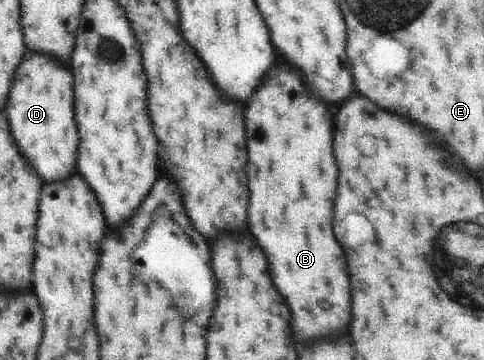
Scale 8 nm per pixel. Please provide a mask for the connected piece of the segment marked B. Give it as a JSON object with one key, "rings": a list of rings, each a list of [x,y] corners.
{"rings":[[[279,63],[273,67],[273,71],[269,71],[267,79],[261,83],[261,87],[255,91],[255,95],[251,95],[249,103],[247,103],[247,111],[245,111],[245,125],[247,125],[247,151],[249,151],[249,165],[247,165],[247,173],[249,173],[249,189],[251,189],[251,197],[249,197],[249,229],[255,235],[257,243],[261,245],[263,253],[267,255],[269,267],[271,269],[271,277],[275,287],[281,291],[281,295],[285,297],[287,305],[291,307],[293,319],[291,319],[291,327],[293,327],[293,337],[295,341],[303,343],[307,339],[319,339],[319,337],[327,337],[333,339],[335,335],[343,333],[345,327],[351,321],[351,287],[349,287],[349,271],[347,271],[347,259],[345,253],[341,249],[341,245],[337,243],[335,235],[333,235],[333,207],[335,207],[335,195],[337,195],[337,163],[333,157],[333,117],[329,113],[329,105],[321,99],[317,99],[303,81],[301,71],[293,71],[293,67],[289,67],[289,63]]]}

